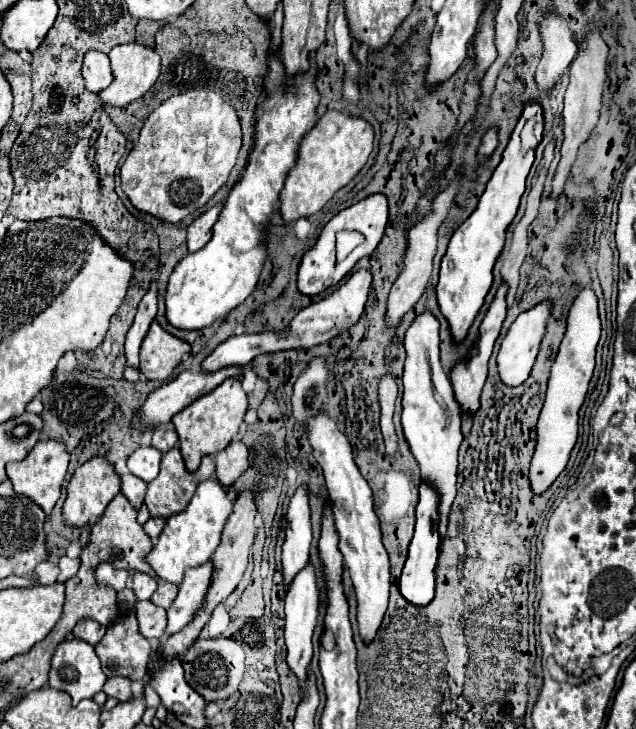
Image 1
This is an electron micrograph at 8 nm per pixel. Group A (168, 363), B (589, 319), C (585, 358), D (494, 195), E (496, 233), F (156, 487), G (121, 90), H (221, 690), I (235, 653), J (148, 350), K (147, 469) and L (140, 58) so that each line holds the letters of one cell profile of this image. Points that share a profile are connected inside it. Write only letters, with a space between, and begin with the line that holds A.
A J
B C
D E
F
G L
H I
K

